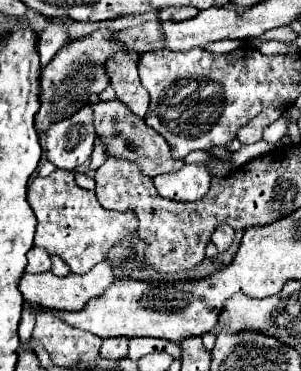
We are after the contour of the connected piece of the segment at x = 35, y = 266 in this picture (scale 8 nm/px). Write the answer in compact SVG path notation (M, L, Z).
M31 247L27 253L27 273L45 273L51 269L51 257L41 247Z

